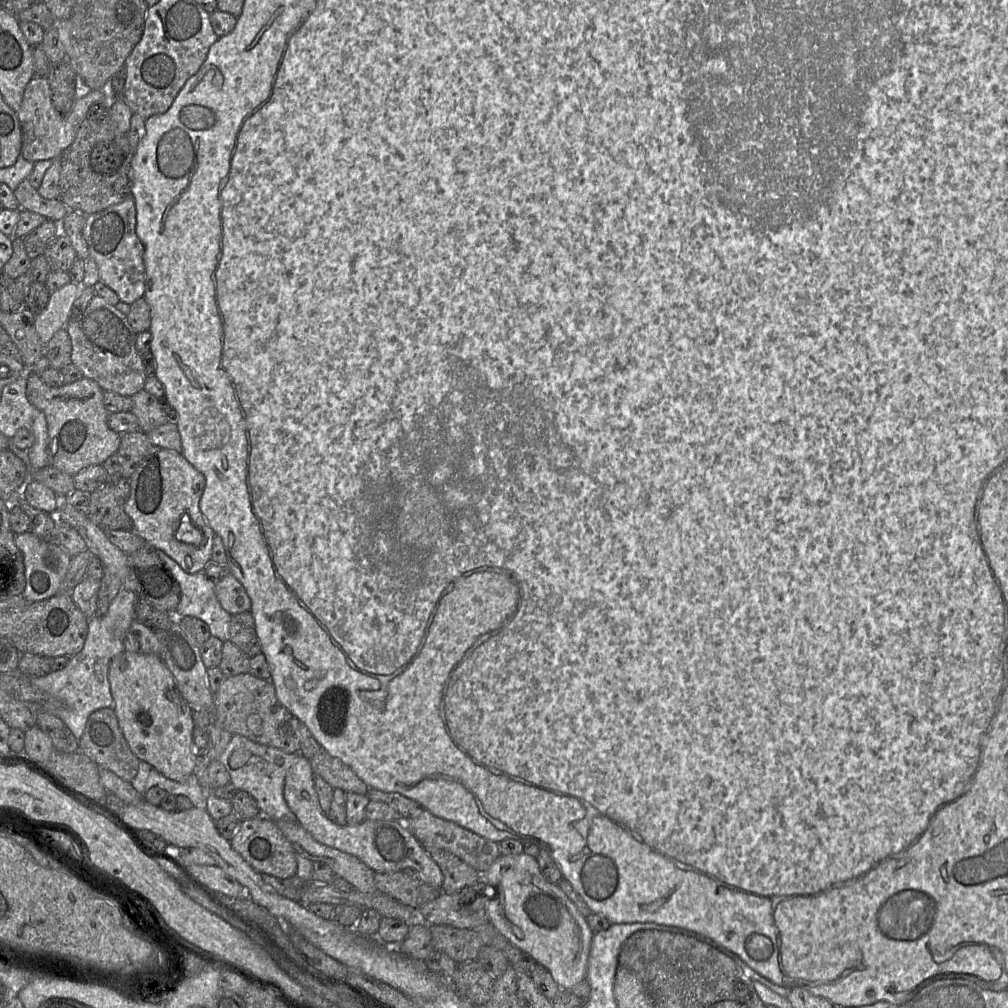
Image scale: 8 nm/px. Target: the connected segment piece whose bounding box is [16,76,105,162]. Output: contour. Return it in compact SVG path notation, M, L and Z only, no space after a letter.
M33 77L24 90L21 105L16 112L21 125L21 156L31 162L60 157L76 139L78 130L90 107L104 101L102 90L92 90L85 96L76 98L67 114L61 114L53 106L47 78Z

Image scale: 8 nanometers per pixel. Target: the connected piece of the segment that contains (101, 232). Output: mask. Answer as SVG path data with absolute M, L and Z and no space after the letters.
M133 198L108 207L105 210L86 216L83 230L84 239L89 248L89 258L92 258L98 267L99 281L102 281L117 293L120 301L129 305L144 297L146 289L146 273L144 265L144 245L136 233L136 206Z

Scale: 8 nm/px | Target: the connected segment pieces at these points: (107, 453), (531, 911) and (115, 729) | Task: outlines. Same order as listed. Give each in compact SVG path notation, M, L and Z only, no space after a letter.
M30 373L26 386L26 396L29 402L44 413L48 426L47 455L49 465L74 476L80 470L91 465L102 465L111 455L117 453L121 435L108 425L109 412L103 403L103 389L92 379L82 377L71 384L51 387L42 381L40 375Z
M522 852L518 855L500 855L488 870L481 873L482 881L493 889L493 897L487 903L489 922L512 945L531 955L552 975L561 990L571 990L586 980L587 964L593 938L586 917L557 884L549 882L542 874L534 856Z
M113 708L99 709L89 716L79 739L79 751L95 762L99 768L109 770L127 782L131 782L138 773L140 759L131 751Z

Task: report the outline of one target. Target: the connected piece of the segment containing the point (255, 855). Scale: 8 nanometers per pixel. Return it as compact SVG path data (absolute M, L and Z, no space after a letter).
M264 815L241 821L230 843L233 849L260 874L268 874L281 879L292 878L297 875L297 852L275 821Z

